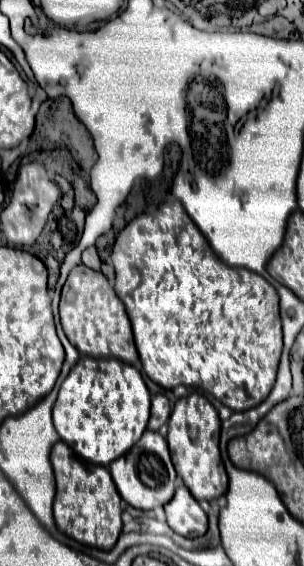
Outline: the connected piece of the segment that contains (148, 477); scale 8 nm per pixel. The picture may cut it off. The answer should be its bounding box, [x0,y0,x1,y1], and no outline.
[110,430,176,510]

